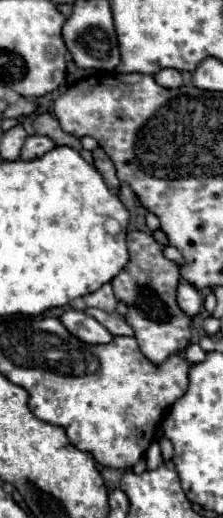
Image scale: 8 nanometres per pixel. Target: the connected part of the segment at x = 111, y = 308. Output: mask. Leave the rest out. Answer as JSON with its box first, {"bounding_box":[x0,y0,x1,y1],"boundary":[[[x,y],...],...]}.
{"bounding_box":[83,284,117,312],"boundary":[[[109,284],[101,286],[97,292],[83,296],[83,302],[87,308],[101,308],[105,312],[115,312],[115,306],[117,306],[117,300],[113,296],[113,288]]]}

